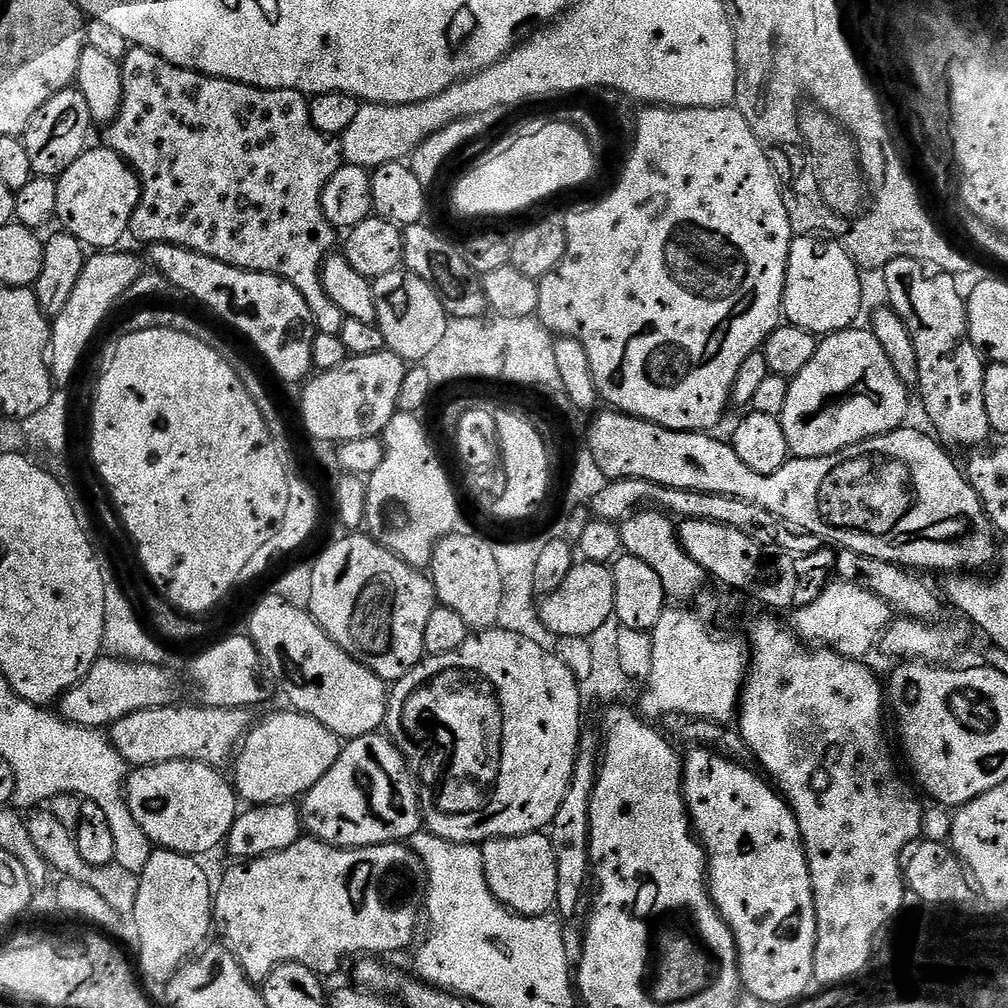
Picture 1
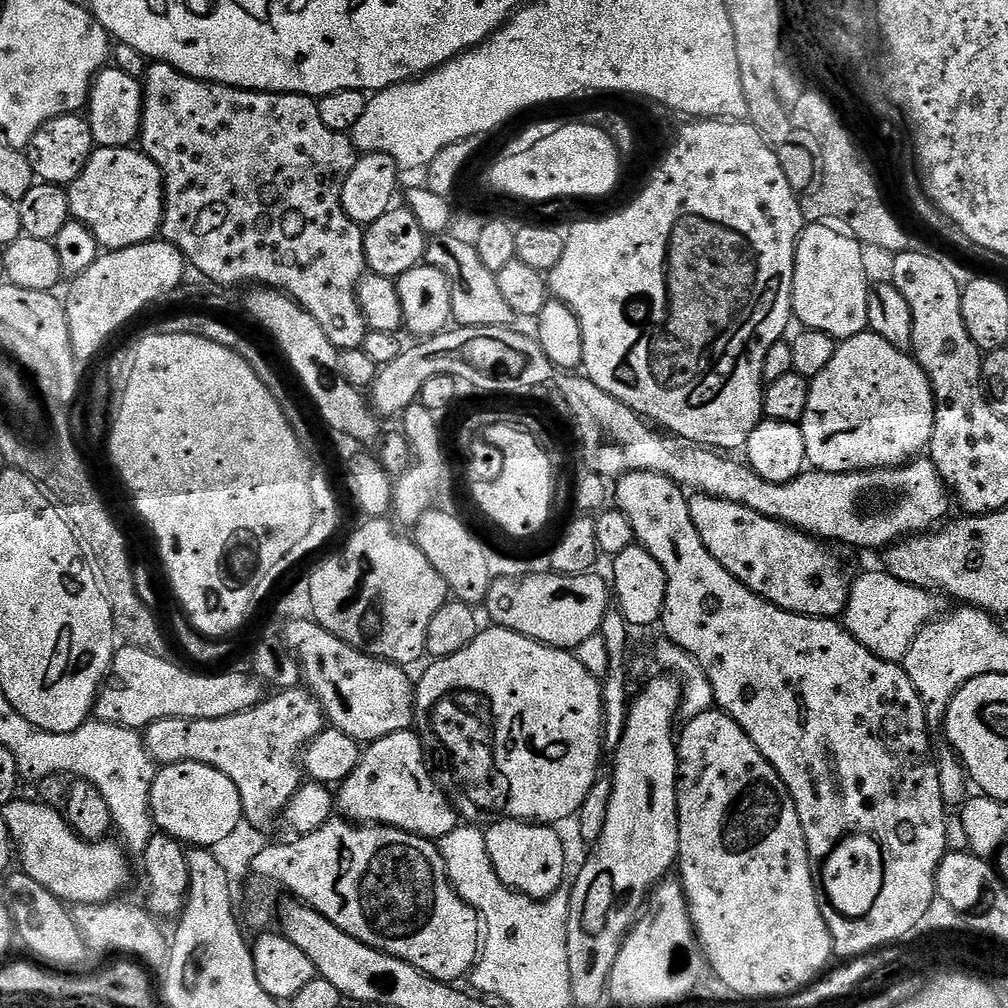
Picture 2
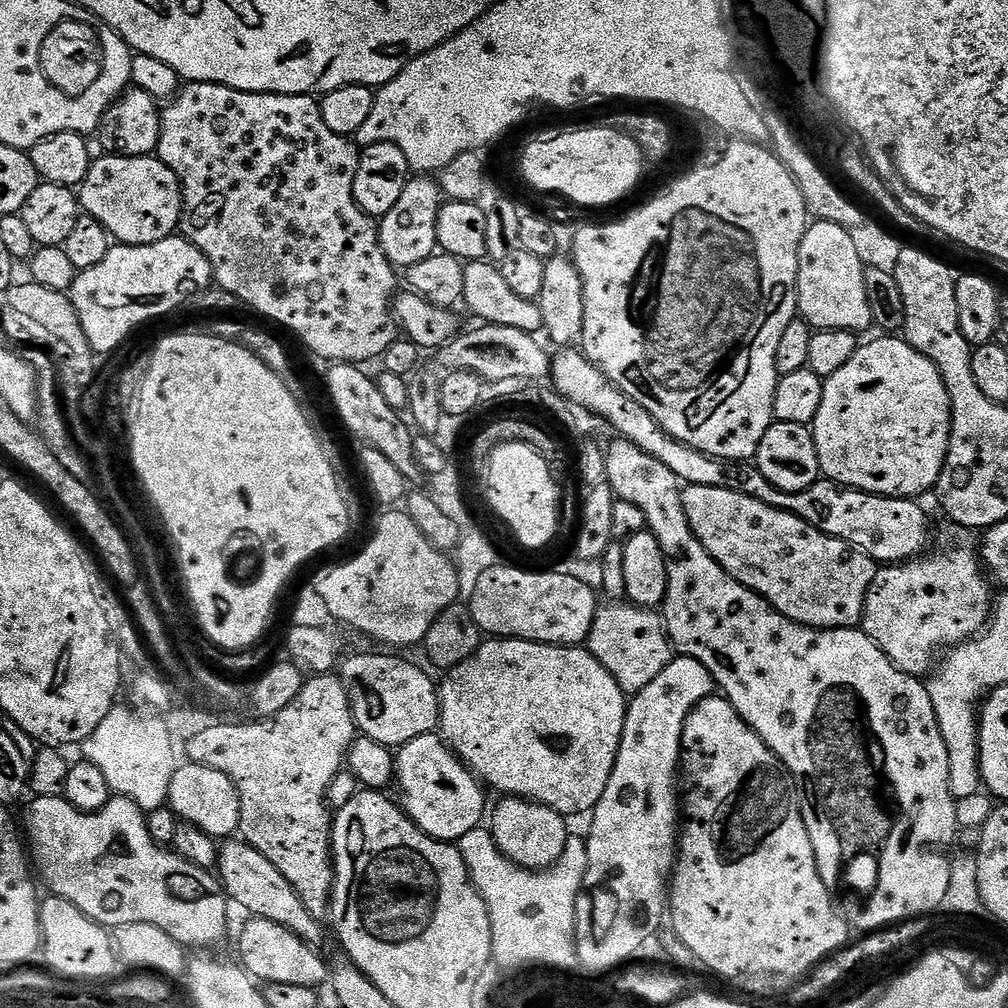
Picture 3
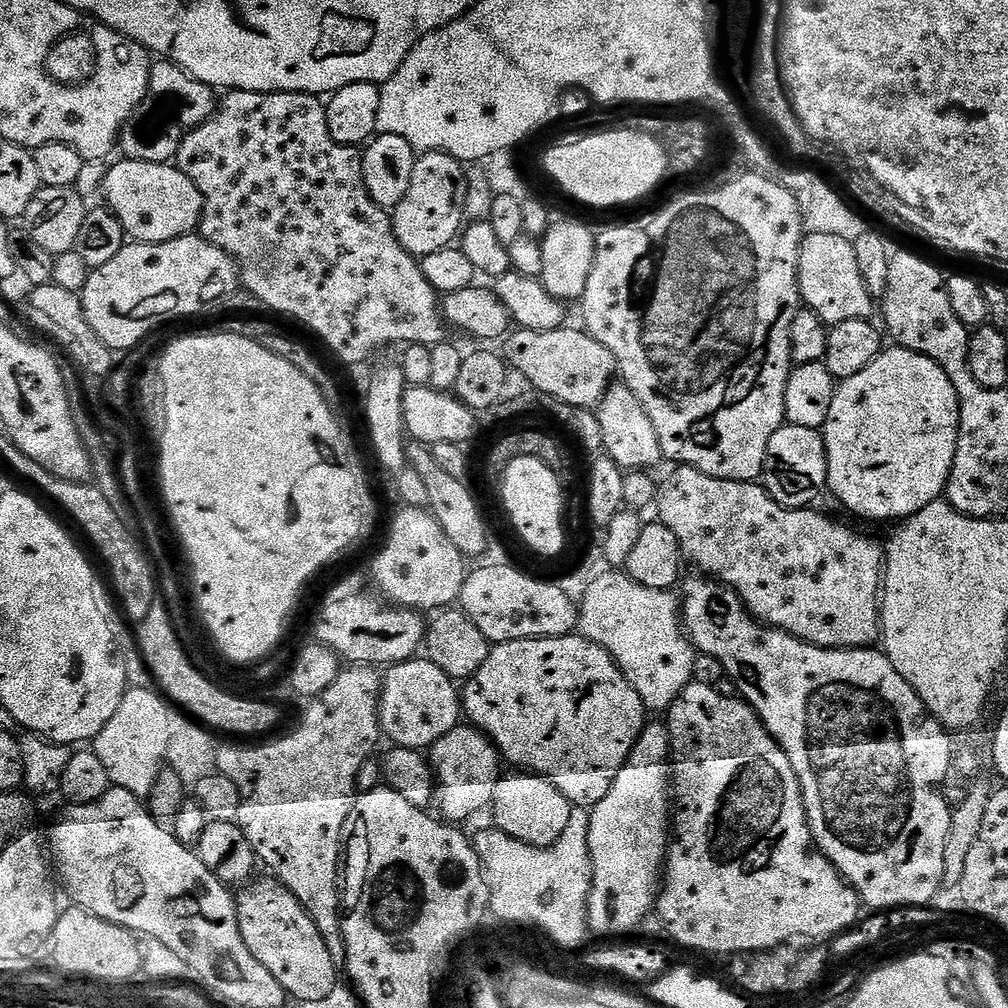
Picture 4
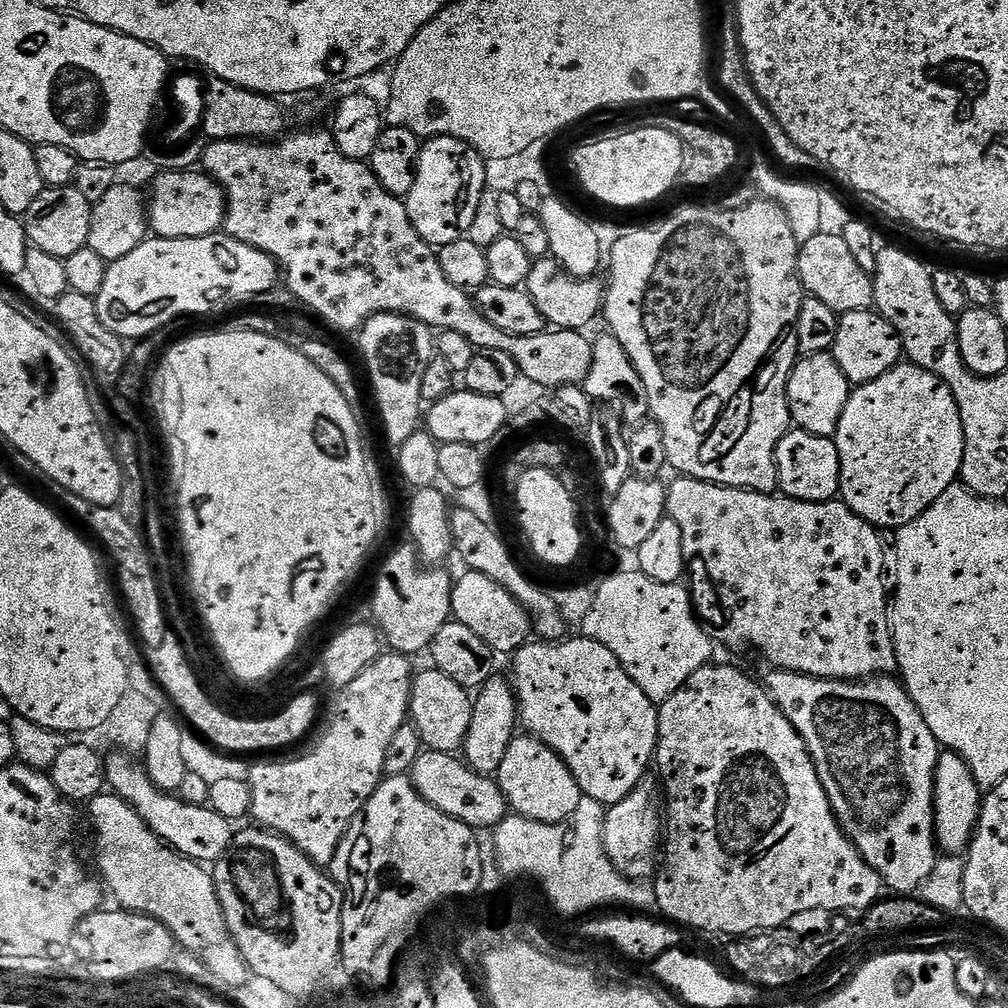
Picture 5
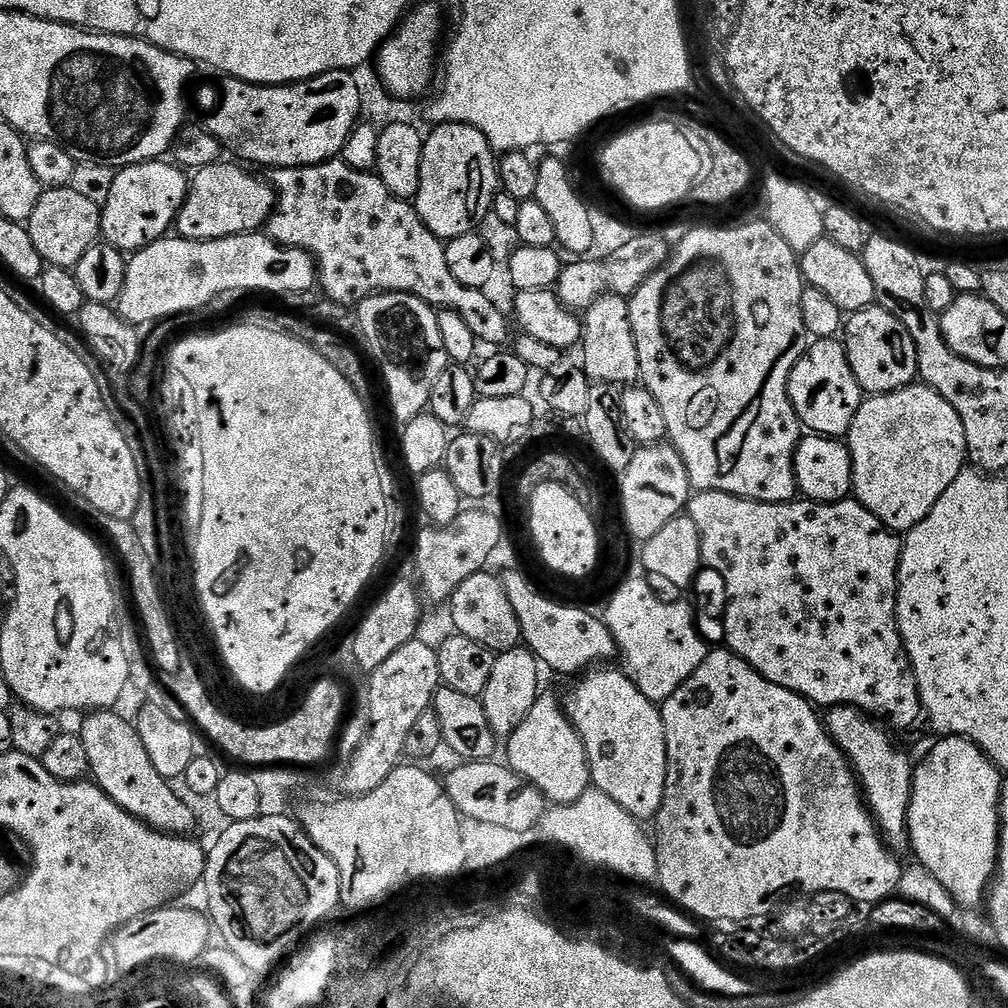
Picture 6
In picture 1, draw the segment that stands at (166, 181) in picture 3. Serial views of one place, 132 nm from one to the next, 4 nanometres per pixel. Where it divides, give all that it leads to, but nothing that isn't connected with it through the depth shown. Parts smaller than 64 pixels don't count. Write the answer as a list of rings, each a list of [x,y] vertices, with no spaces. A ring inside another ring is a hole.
[[[107,146],[89,147],[76,161],[56,180],[58,186],[58,204],[56,220],[59,227],[92,250],[112,250],[123,236],[129,235],[130,218],[140,201],[140,179],[136,171],[120,157],[118,152]]]

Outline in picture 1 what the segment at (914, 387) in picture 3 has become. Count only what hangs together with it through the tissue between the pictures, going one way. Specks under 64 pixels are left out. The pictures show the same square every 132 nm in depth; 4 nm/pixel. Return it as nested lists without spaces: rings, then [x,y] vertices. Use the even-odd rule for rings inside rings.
[[[853,326],[823,337],[816,345],[814,358],[802,366],[797,376],[791,377],[786,406],[778,418],[786,434],[789,453],[802,460],[822,458],[863,440],[892,432],[907,421],[904,419],[908,416],[908,392],[909,385],[903,384],[898,374],[894,374],[894,366],[890,366],[886,350],[882,350],[878,338],[874,338],[870,330]]]

